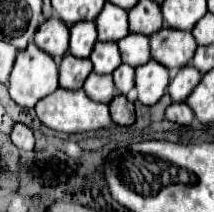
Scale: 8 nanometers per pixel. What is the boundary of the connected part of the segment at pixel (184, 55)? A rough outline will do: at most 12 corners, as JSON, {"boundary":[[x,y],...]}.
{"boundary":[[162,28],[150,34],[152,58],[170,70],[190,64],[190,32]]}

